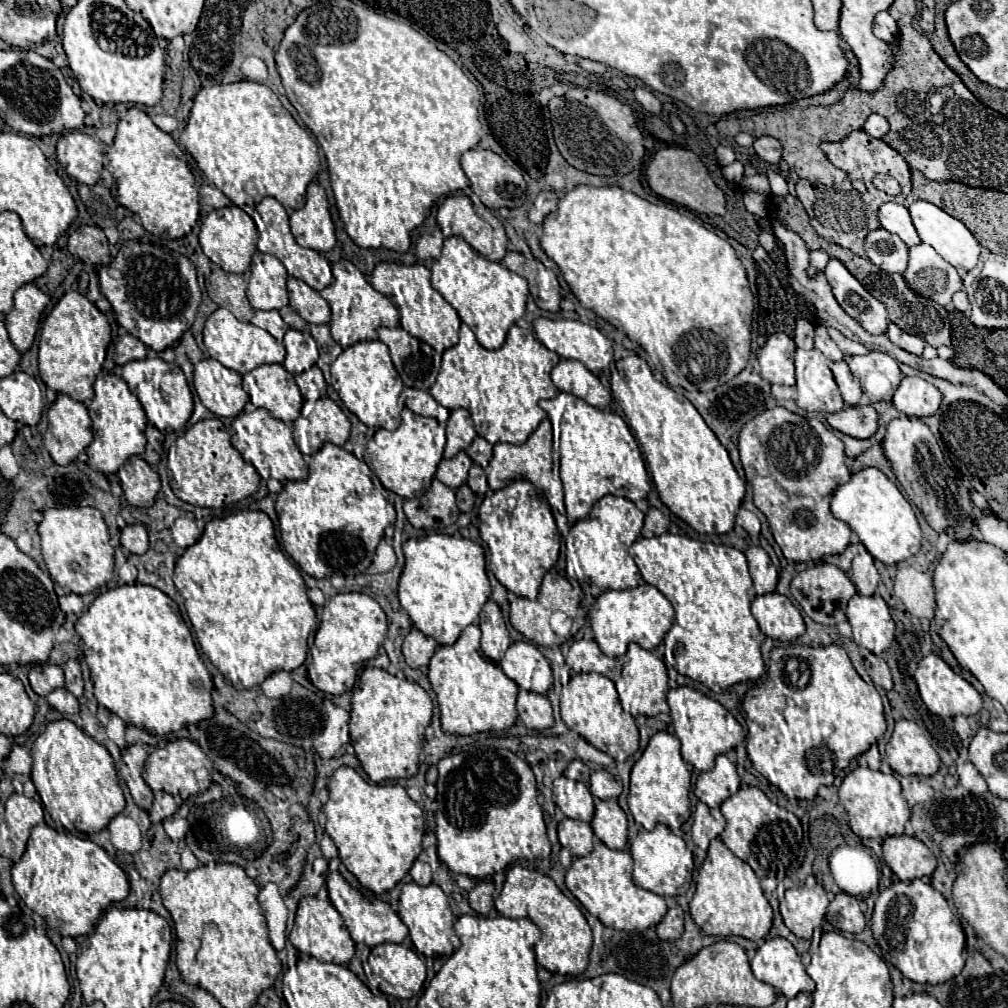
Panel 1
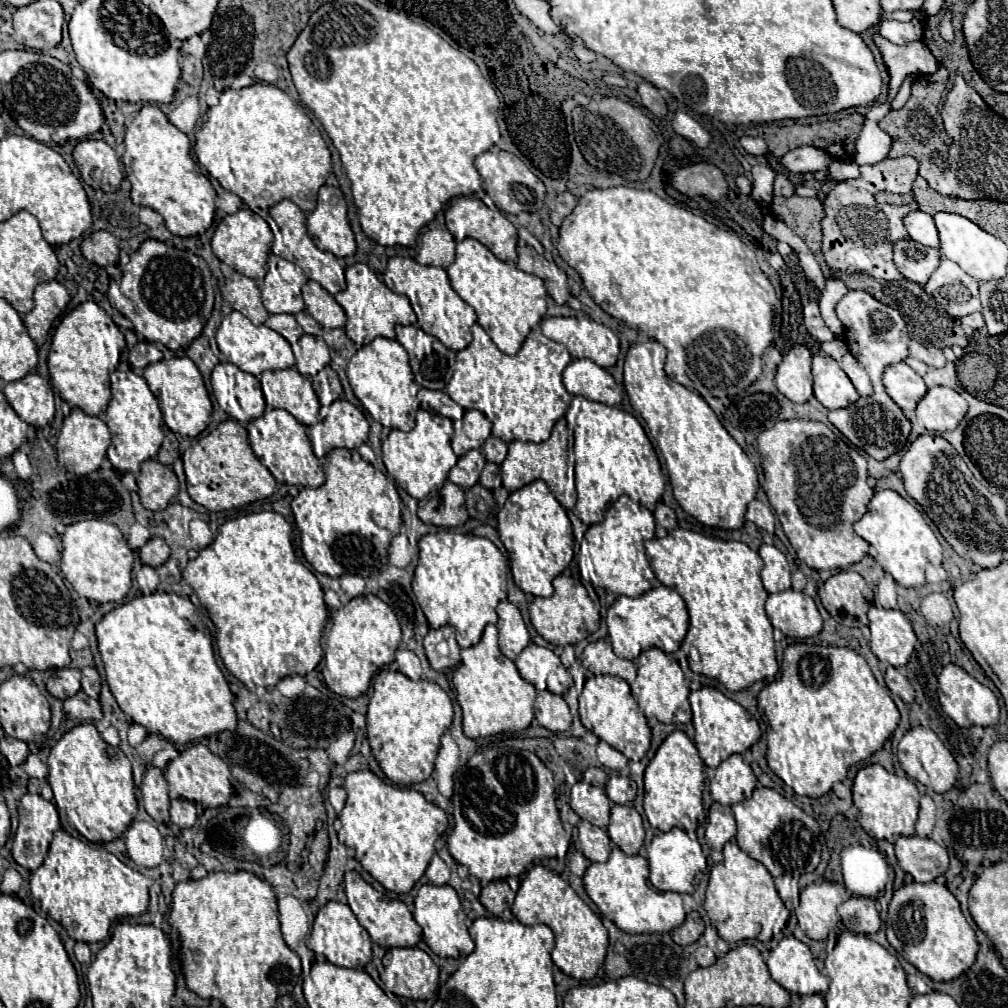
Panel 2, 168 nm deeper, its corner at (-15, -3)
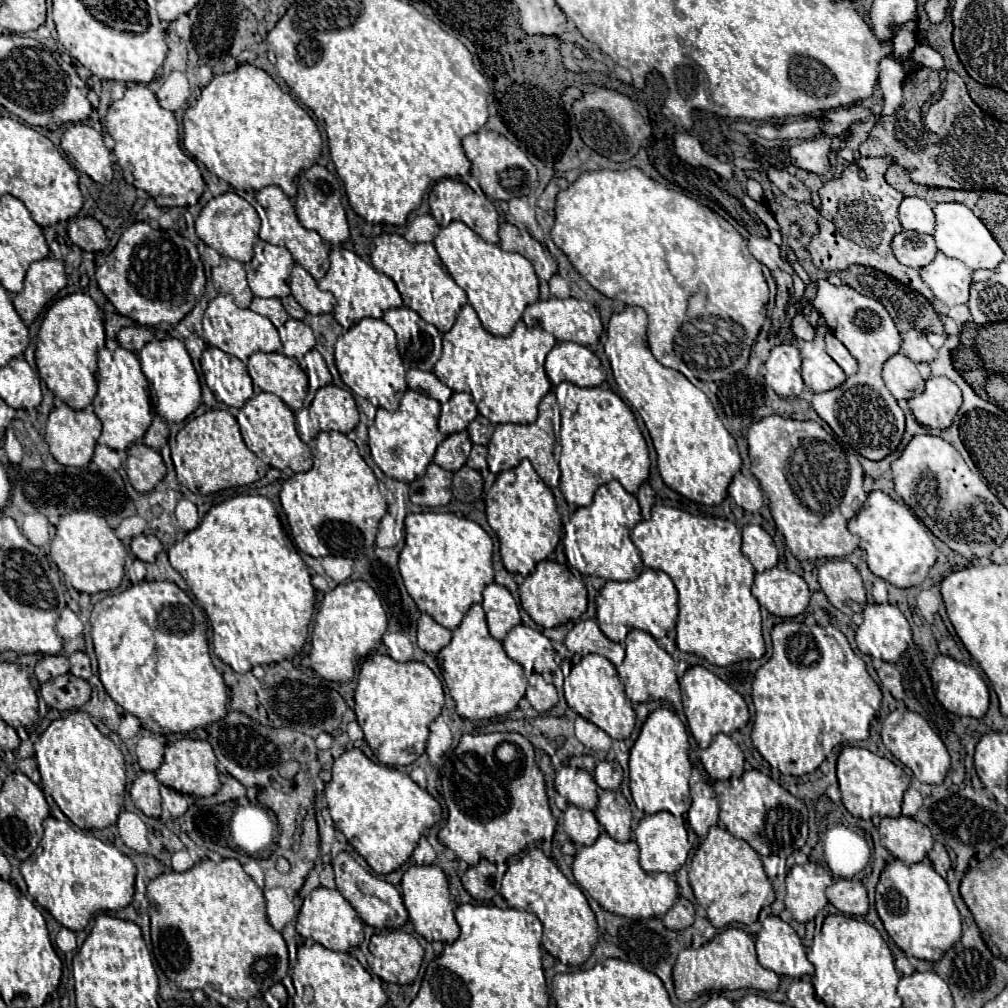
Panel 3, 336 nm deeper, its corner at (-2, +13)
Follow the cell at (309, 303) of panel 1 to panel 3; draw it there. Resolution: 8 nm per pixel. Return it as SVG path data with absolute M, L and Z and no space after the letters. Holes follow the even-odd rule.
M299 264L291 270L291 294L309 314L329 314L335 306L335 296L331 292L319 290L313 276Z

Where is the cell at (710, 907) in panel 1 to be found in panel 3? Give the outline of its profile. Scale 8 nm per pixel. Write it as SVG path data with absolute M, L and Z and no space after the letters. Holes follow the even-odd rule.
M711 826L709 836L697 848L689 868L689 884L715 928L725 928L731 922L753 924L761 908L775 900L773 886L769 878L765 878L759 854L745 840L731 836L721 826Z

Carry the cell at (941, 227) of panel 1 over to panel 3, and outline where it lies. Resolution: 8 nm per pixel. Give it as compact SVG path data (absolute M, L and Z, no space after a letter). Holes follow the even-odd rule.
M945 202L945 204L935 204L933 210L935 210L935 216L937 216L937 228L935 228L933 236L935 236L939 252L943 252L949 258L961 260L969 270L981 270L981 268L993 270L1003 262L1005 252L995 242L995 238L985 228L985 224L965 204Z

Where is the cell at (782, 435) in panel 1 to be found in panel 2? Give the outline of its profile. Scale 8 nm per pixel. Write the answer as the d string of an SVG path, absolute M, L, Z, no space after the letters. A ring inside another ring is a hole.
M800 418L780 420L758 436L758 454L764 468L762 488L766 490L768 502L776 510L780 524L802 564L812 570L844 570L868 554L870 544L852 530L852 524L866 512L866 504L874 490L866 482L866 458L852 448L842 434L834 432L822 422Z

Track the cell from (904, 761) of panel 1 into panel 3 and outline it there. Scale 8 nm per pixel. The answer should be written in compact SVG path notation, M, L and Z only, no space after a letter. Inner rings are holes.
M897 708L893 710L885 722L883 722L883 730L881 730L881 738L883 744L887 746L887 750L901 760L907 768L913 770L915 778L919 782L925 784L941 784L945 780L945 774L951 766L949 760L949 752L945 748L945 744L941 742L941 738L933 732L933 728L927 724L927 720L907 708Z

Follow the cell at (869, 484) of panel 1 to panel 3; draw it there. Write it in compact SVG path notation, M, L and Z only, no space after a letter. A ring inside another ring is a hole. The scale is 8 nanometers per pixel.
M881 490L869 494L865 506L849 520L849 532L861 538L859 548L867 552L869 570L897 588L919 586L937 560L937 548L925 524L903 502L895 502Z

